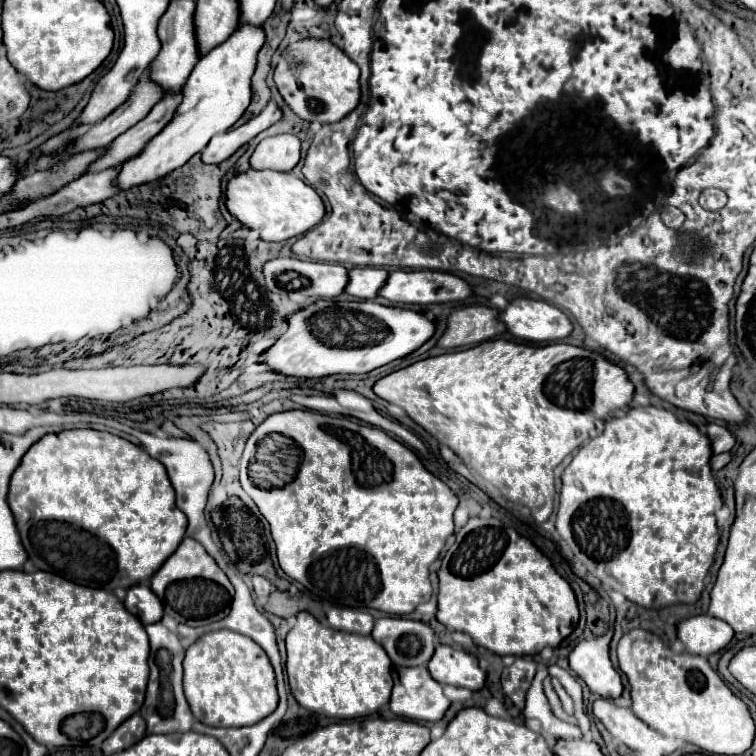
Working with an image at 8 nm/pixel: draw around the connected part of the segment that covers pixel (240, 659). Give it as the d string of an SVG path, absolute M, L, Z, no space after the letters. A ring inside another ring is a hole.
M232 630L208 632L186 650L184 694L196 720L208 726L256 724L278 706L276 680L268 656L254 640Z

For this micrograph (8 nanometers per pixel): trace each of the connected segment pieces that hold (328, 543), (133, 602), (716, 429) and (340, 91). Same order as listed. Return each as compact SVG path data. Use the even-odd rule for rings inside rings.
M312 410L272 414L246 442L240 460L240 484L270 524L280 568L320 600L354 608L376 608L388 614L410 614L420 602L430 600L430 564L454 532L452 514L458 498L440 478L422 466L410 448L384 430L362 424L356 418L328 416ZM268 432L290 438L300 450L294 478L284 486L274 486L272 482L260 480L260 476L252 476L250 460L264 446Z
M136 584L128 590L124 606L130 614L134 614L142 624L154 624L162 618L162 604L158 596L154 596L150 586Z
M708 424L708 438L712 440L712 448L714 448L714 454L722 454L722 452L730 452L736 444L736 438L734 434L726 428L726 426L720 426L720 424Z
M304 38L282 50L274 82L294 114L308 122L332 124L348 116L360 102L360 68L336 44L324 38Z

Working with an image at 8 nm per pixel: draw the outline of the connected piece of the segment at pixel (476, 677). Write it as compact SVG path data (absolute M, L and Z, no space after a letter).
M446 644L436 646L428 670L440 684L462 686L468 690L480 690L486 680L486 672L480 670L478 660L472 654Z

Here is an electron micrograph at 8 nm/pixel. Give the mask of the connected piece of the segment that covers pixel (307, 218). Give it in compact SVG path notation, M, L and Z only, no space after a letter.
M248 170L234 176L228 182L226 208L234 218L240 220L242 226L258 230L262 240L266 242L284 242L288 238L302 236L326 214L324 202L316 190L312 190L292 172L286 174L276 170Z

